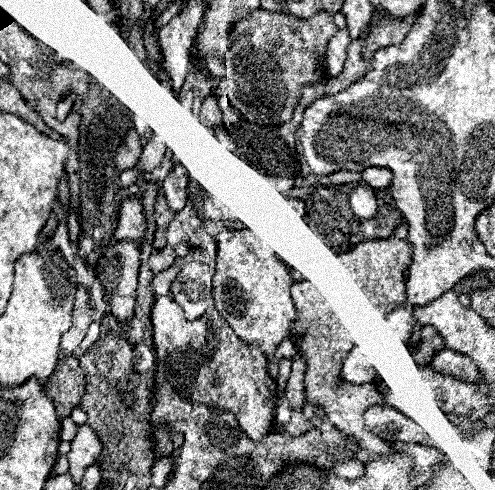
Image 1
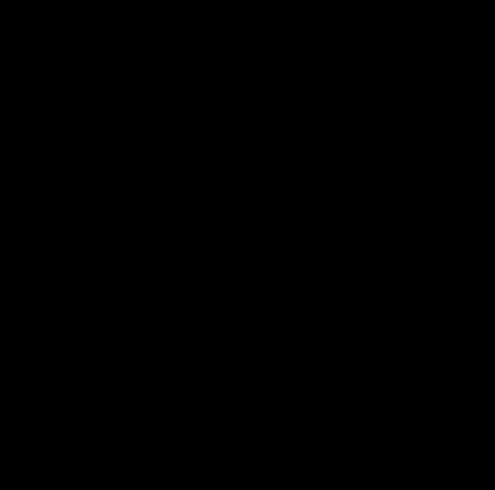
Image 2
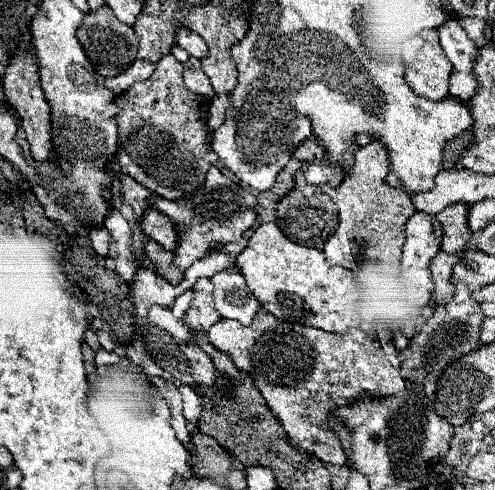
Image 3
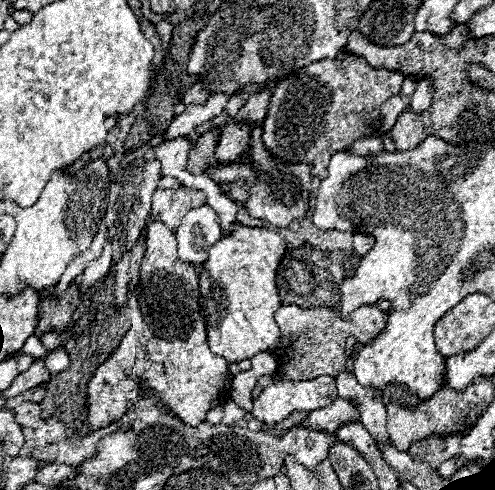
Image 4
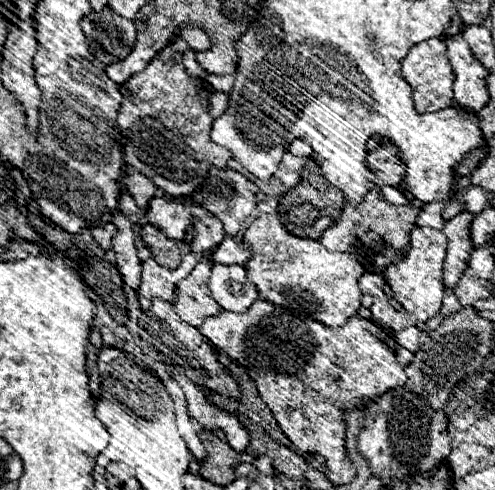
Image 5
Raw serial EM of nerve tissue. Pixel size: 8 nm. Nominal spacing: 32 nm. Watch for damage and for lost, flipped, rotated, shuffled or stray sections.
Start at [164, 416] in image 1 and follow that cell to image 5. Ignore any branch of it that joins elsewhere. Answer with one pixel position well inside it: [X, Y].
[309, 374]

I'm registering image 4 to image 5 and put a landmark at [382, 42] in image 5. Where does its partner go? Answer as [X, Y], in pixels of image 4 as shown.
[484, 268]

